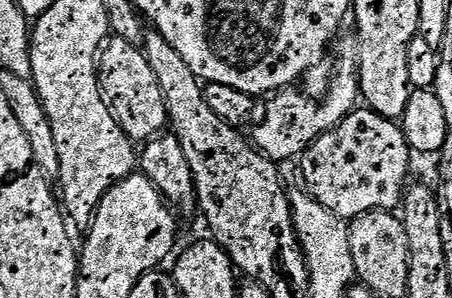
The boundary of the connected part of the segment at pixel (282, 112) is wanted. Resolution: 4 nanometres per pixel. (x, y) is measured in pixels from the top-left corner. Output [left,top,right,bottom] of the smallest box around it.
[253,63,361,162]

